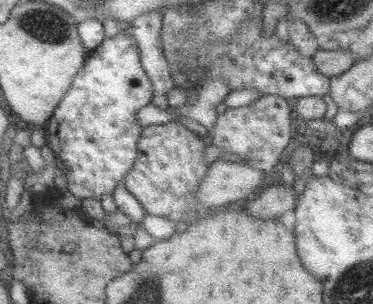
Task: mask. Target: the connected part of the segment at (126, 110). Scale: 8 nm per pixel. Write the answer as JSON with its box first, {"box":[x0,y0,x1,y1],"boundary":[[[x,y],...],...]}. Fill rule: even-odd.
{"box":[44,28,156,200],"boundary":[[[126,28],[116,37],[105,39],[101,47],[91,52],[84,70],[77,75],[74,87],[63,99],[50,124],[44,128],[47,144],[71,170],[68,177],[73,194],[83,200],[101,200],[103,195],[114,196],[115,191],[125,184],[127,175],[135,168],[145,128],[138,122],[138,112],[153,104],[155,97],[156,86],[145,70],[140,44],[135,37],[128,35]]]}

